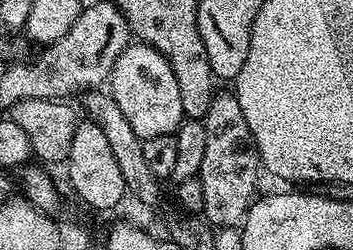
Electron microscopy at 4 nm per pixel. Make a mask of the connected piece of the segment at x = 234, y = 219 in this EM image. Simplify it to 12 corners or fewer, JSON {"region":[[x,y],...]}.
{"region":[[232,93],[215,94],[196,176],[205,222],[237,228],[256,195],[258,146]]}

